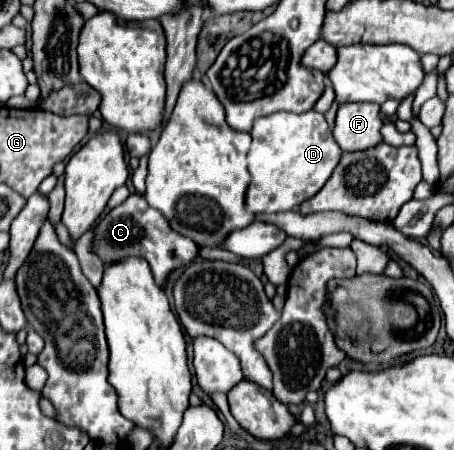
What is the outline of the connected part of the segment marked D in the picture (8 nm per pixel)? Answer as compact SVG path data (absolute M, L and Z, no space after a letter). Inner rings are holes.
M315 110L305 114L275 112L259 118L253 124L251 136L253 144L247 154L251 182L245 194L245 206L253 214L287 212L301 206L301 202L323 188L341 156L341 148L333 140L325 116Z

